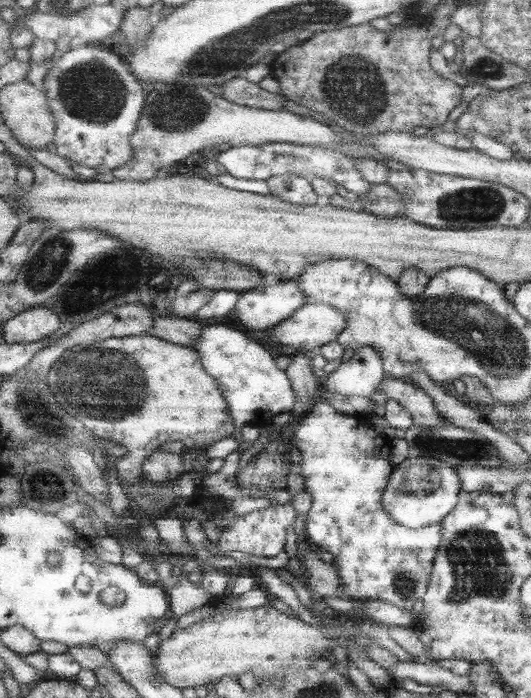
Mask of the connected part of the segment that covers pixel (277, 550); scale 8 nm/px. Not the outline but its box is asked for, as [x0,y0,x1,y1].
[218,502,299,558]

